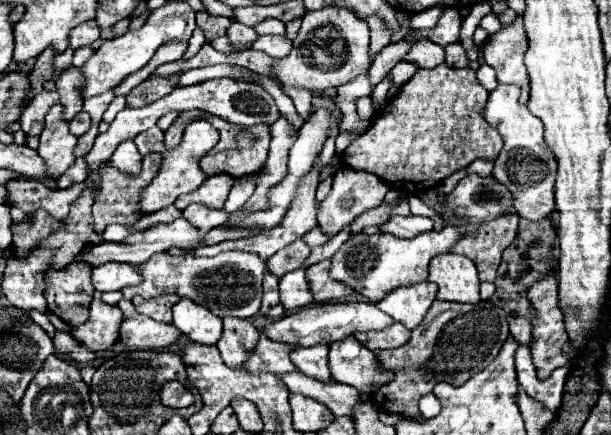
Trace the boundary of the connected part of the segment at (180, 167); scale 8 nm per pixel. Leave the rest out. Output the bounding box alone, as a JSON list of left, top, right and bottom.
[138,119,218,213]

